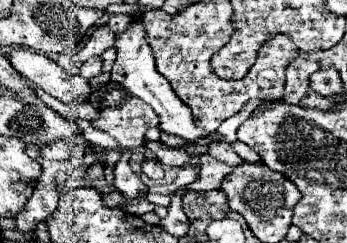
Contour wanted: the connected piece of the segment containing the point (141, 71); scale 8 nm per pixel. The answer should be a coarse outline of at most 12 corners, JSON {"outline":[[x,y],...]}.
{"outline":[[139,20],[117,36],[111,80],[149,104],[161,130],[197,140],[191,110],[157,72]]}

